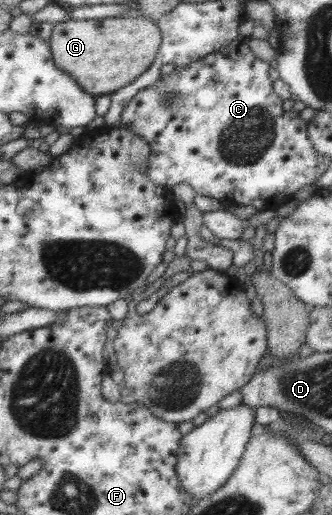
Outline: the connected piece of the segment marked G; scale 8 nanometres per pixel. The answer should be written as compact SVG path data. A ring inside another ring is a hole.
M131 16L103 20L68 20L53 25L49 46L53 64L76 80L81 90L92 96L112 94L146 71L161 44L161 31L150 18Z

